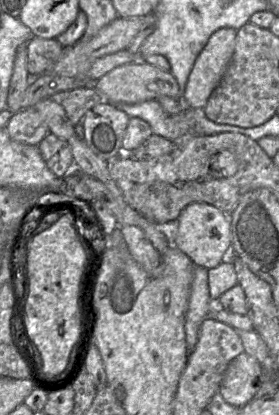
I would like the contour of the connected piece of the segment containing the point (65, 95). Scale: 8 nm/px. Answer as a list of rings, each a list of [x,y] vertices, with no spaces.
[[[78,87],[61,91],[50,98],[64,108],[69,121],[74,126],[81,122],[89,109],[101,102],[101,95],[94,87]]]

